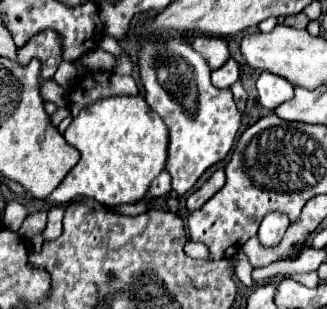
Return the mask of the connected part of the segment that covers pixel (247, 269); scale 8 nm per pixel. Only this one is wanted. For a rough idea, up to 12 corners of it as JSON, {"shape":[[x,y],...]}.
{"shape":[[241,249],[234,255],[235,273],[246,287],[255,284],[248,258]]}

